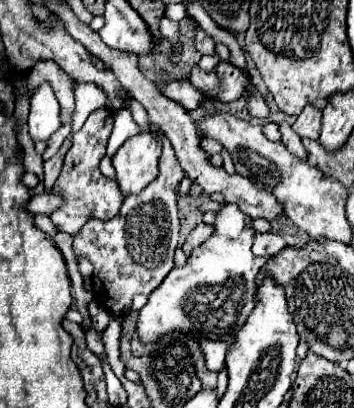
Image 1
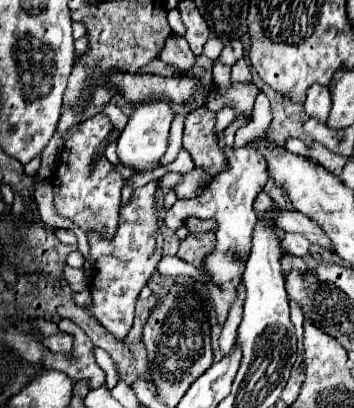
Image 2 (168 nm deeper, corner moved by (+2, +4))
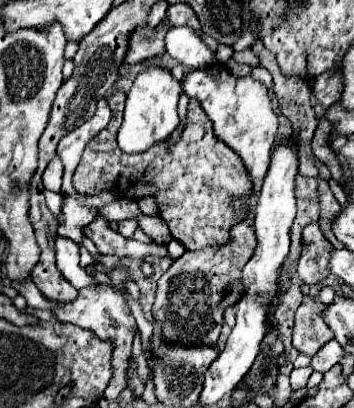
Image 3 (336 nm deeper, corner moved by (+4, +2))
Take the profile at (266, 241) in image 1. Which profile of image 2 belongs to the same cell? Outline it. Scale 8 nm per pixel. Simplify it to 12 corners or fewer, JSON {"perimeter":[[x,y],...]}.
{"perimeter":[[298,233],[280,239],[282,249],[298,257],[306,255],[310,241]]}

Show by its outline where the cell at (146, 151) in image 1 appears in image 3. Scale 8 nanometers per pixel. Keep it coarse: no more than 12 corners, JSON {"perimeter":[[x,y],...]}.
{"perimeter":[[146,67],[126,97],[118,145],[144,153],[178,127],[170,69]]}

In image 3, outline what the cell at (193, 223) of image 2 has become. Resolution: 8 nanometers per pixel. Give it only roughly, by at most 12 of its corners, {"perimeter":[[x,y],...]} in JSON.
{"perimeter":[[126,95],[76,191],[152,195],[186,251],[228,245],[252,181],[190,99],[178,143],[116,143]]}

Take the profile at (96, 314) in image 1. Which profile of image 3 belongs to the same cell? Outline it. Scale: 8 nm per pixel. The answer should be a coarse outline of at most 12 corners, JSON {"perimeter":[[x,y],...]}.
{"perimeter":[[31,279],[11,285],[35,309],[52,310],[65,303],[48,301]]}

